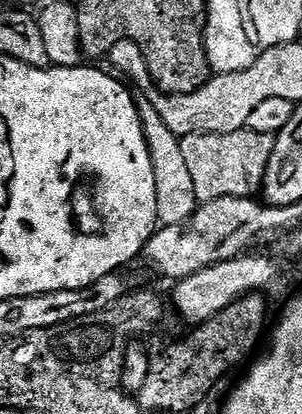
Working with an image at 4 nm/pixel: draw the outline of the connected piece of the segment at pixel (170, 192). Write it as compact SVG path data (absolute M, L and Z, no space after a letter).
M140 98L137 106L139 109L139 120L143 126L145 145L149 149L149 157L153 161L153 181L157 181L157 217L159 218L159 223L165 227L181 225L194 213L200 202L197 197L197 189L193 185L193 177L190 176L189 167L185 165L185 157L181 153L180 136L175 135L169 129L169 125L165 125L165 121L161 121L161 113L157 113L157 109L151 104L150 98Z

